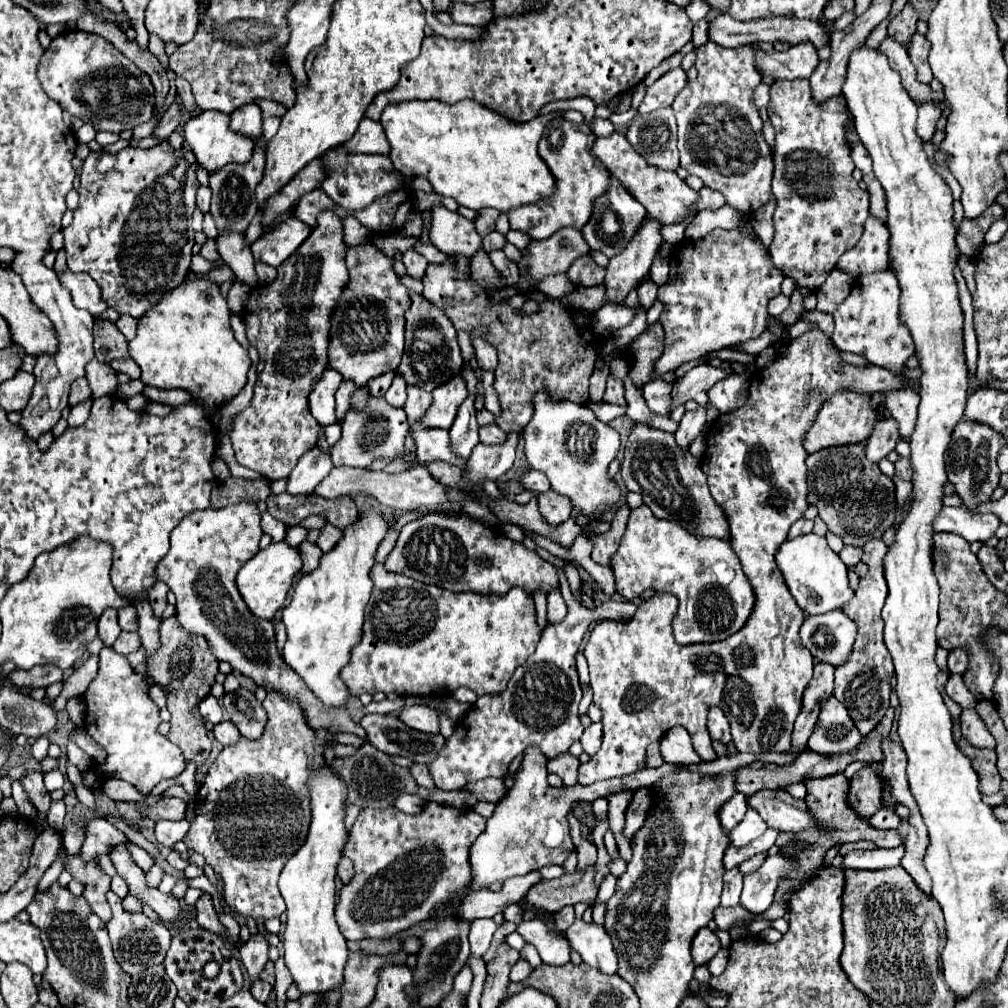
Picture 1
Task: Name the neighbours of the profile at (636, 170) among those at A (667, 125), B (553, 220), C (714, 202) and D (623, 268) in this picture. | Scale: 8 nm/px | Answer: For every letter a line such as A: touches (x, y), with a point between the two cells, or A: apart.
A: touches (644, 157)
B: touches (598, 159)
C: touches (696, 203)
D: touches (655, 220)

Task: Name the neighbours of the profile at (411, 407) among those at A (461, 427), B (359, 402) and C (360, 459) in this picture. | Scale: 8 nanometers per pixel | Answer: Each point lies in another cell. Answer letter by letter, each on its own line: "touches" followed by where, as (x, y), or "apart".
A: apart
B: apart
C: touches (406, 417)

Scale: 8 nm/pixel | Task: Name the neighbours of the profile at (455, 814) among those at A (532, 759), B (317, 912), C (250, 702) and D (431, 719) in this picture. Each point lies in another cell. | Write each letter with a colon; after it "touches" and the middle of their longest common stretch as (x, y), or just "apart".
A: touches (469, 854)
B: touches (337, 922)
C: apart
D: apart

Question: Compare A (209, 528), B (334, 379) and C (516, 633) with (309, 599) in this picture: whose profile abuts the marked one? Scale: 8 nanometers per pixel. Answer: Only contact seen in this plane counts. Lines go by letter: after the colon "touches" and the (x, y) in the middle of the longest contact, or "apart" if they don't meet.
A: touches (308, 685)
B: apart
C: touches (360, 635)

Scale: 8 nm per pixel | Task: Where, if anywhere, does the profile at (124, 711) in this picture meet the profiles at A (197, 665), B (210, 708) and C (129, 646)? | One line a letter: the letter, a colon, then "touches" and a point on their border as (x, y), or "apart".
A: touches (177, 747)
B: apart
C: touches (117, 652)

